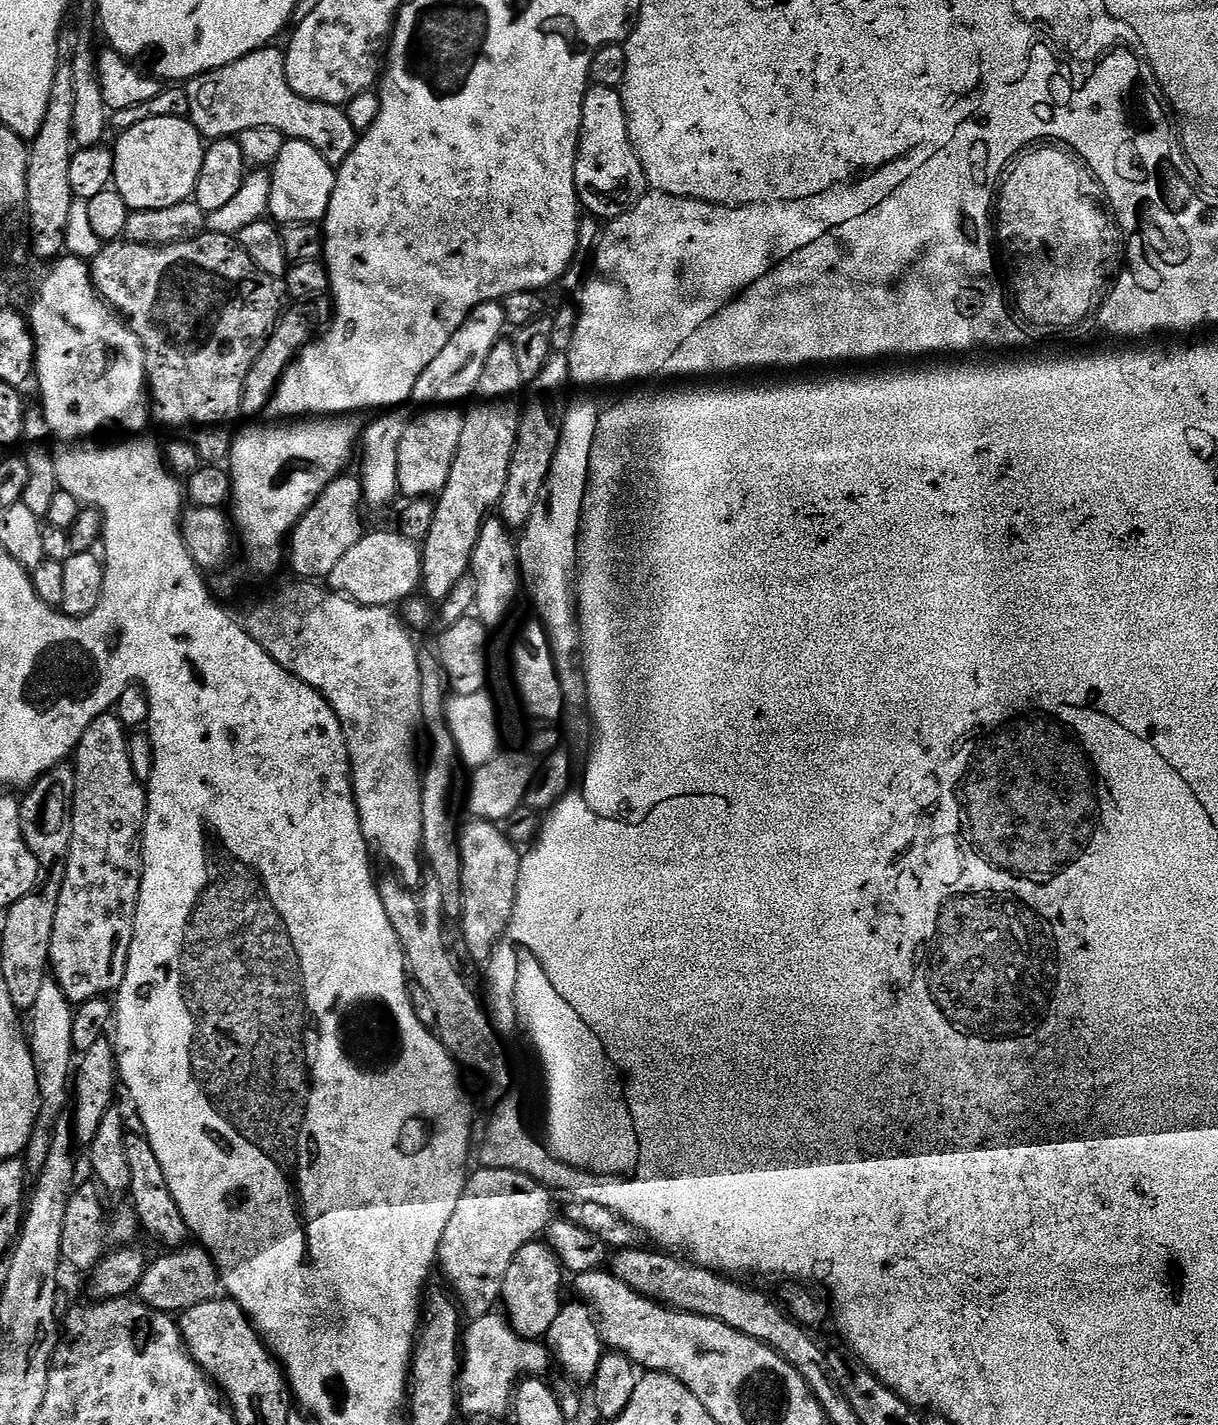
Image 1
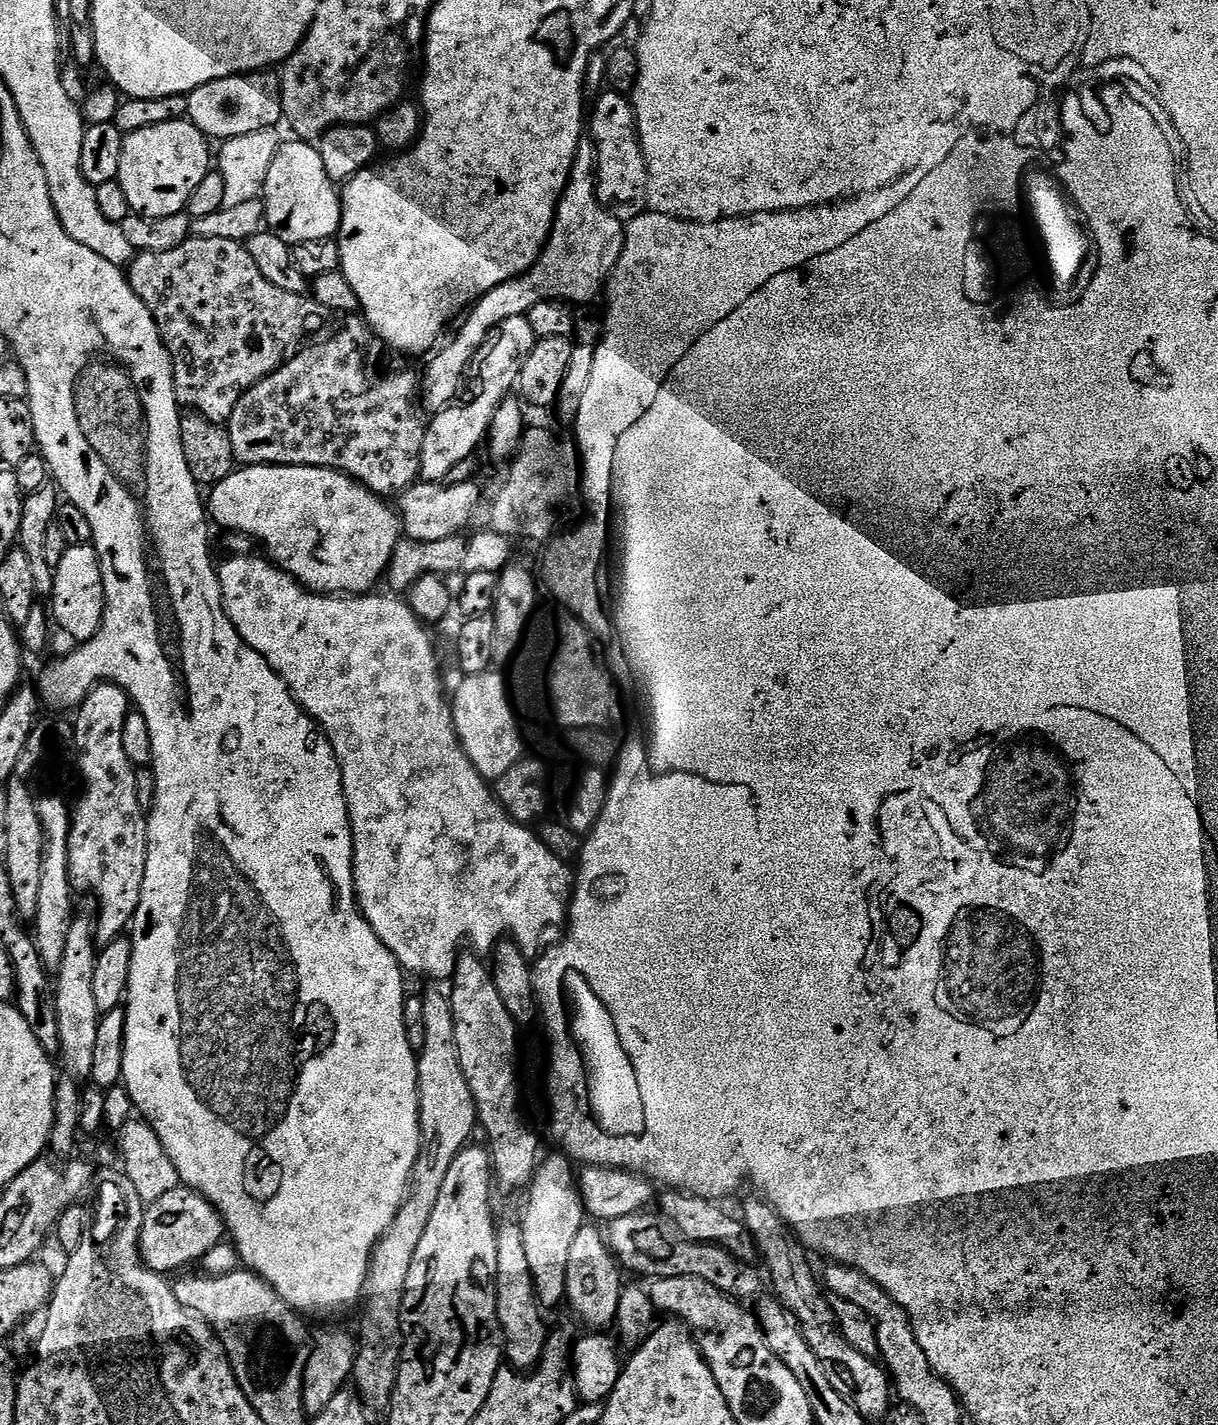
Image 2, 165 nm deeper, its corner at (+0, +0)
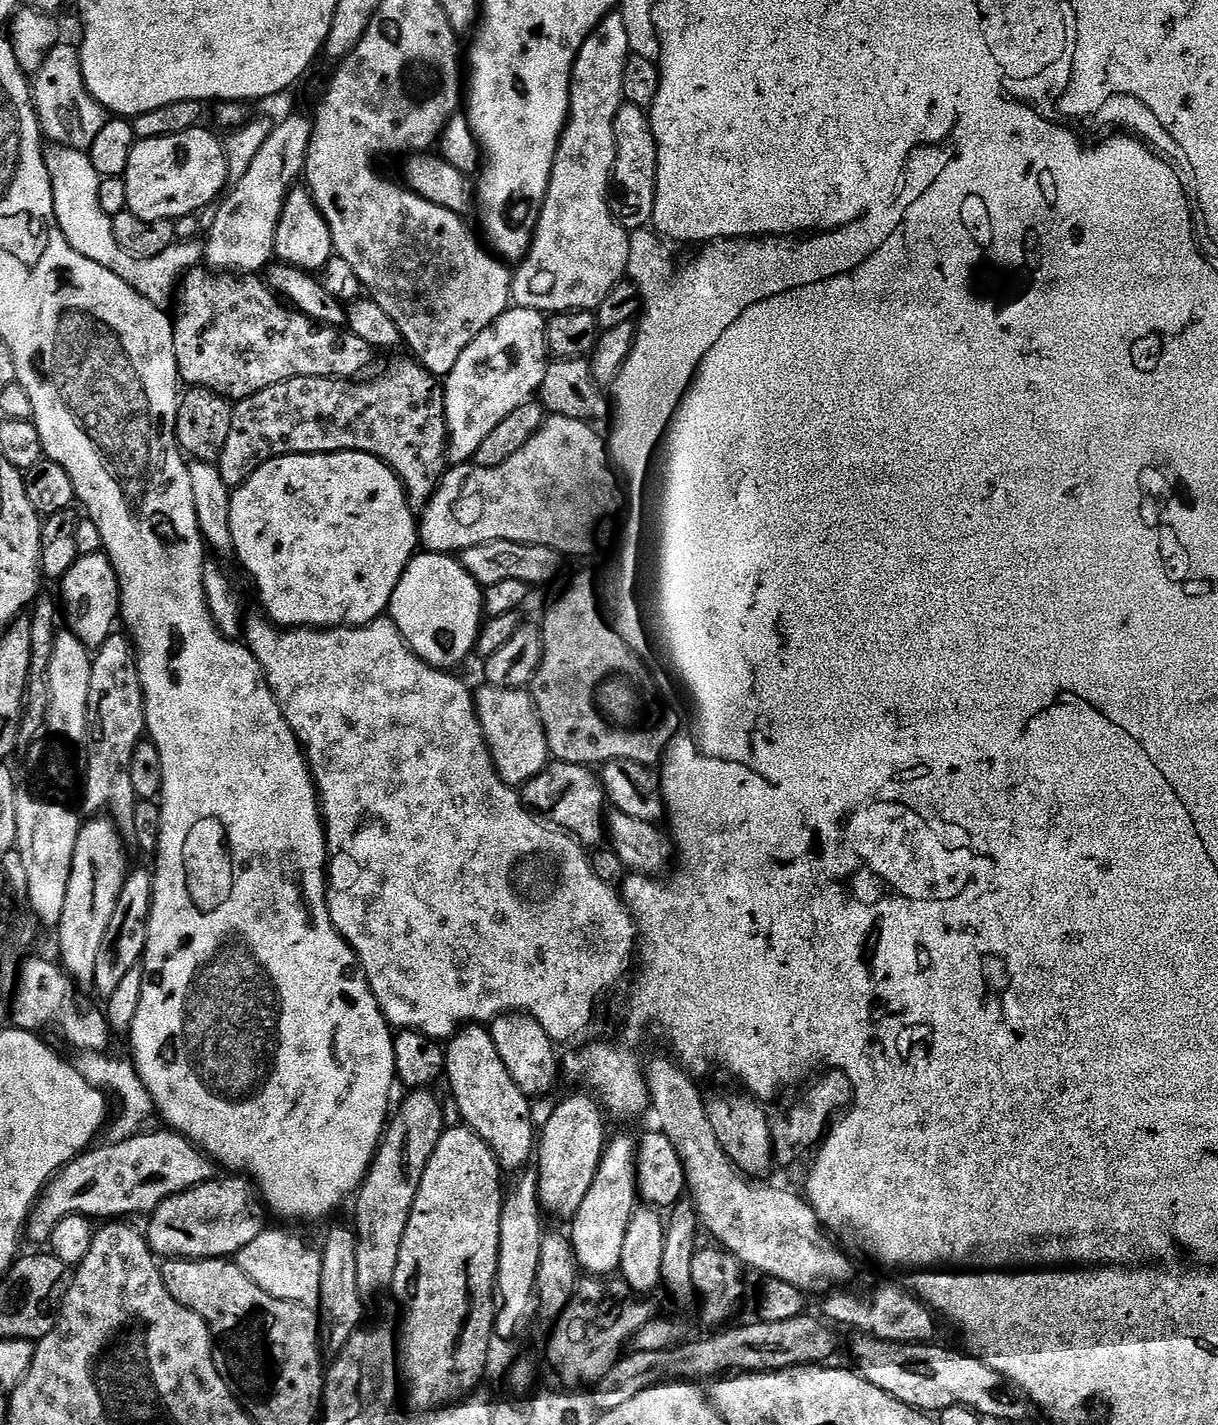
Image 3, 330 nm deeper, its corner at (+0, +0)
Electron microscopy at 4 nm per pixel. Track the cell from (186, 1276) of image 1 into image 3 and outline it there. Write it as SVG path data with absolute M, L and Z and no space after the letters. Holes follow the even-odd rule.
M265 1229L236 1253L234 1263L256 1286L280 1301L317 1307L320 1301L321 1258L319 1251L284 1230Z

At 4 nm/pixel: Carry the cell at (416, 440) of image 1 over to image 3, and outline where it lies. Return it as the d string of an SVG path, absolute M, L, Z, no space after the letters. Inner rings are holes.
M509 307L499 318L494 321L454 362L454 370L443 381L444 390L444 417L448 423L448 450L447 459L453 465L460 466L471 461L475 457L478 446L482 446L482 441L486 439L486 434L502 422L502 418L507 418L518 410L518 406L529 403L539 393L543 380L543 374L550 363L550 353L548 351L548 339L544 333L546 327L545 313L533 308Z

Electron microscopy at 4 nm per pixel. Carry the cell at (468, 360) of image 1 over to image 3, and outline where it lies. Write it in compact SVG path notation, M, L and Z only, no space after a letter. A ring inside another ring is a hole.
M618 14L605 18L586 38L572 63L572 85L568 95L568 123L560 135L548 193L540 211L540 221L532 235L532 249L519 261L512 278L511 303L517 308L533 308L545 314L579 312L600 307L602 298L620 283L628 263L629 233L612 216L608 206L612 168L616 165L614 118L625 103L622 90L622 70L626 70L630 51L623 19Z

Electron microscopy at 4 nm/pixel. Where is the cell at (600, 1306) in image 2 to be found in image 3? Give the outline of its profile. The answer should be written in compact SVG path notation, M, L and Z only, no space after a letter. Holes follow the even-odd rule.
M616 1136L613 1140L611 1137L605 1143L598 1174L594 1174L594 1182L590 1182L582 1206L578 1206L570 1221L572 1252L576 1255L577 1265L583 1271L585 1268L589 1277L608 1278L620 1267L622 1238L626 1236L626 1226L630 1226L632 1213L638 1207L636 1145L637 1141L628 1136Z

